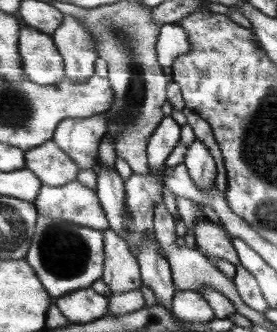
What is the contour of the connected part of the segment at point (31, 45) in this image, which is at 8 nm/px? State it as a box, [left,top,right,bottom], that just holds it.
[18,26,64,86]

